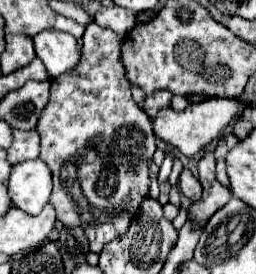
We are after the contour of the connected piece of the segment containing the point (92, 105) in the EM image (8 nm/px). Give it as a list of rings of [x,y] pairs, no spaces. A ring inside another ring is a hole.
[[[91,23],[83,35],[81,61],[69,73],[63,73],[51,81],[49,103],[41,111],[37,133],[41,139],[39,159],[47,163],[53,175],[53,191],[49,203],[55,207],[57,217],[63,225],[83,227],[91,251],[99,253],[107,241],[113,241],[125,233],[141,197],[149,193],[149,163],[153,161],[157,137],[153,137],[151,119],[141,111],[141,107],[131,99],[131,83],[125,77],[121,65],[121,41],[119,33],[111,29],[101,29]]]

